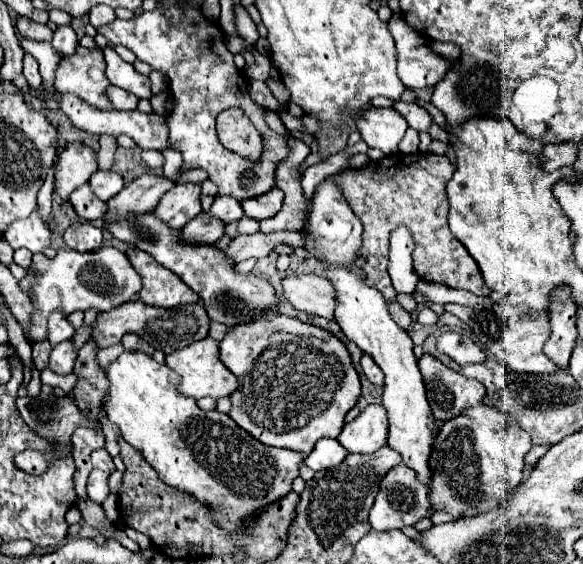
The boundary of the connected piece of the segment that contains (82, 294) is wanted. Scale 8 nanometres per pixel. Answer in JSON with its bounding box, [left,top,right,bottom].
[19,246,141,344]

